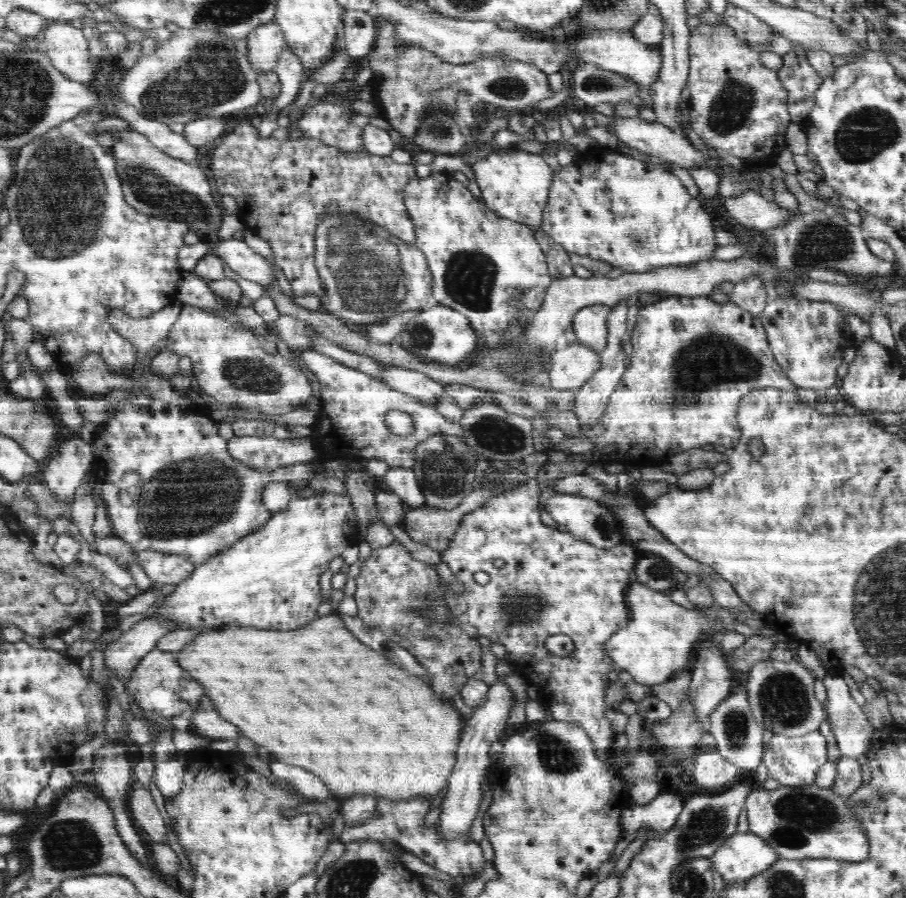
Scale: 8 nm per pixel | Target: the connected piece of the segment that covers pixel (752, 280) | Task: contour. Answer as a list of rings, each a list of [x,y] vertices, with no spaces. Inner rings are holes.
[[[750,275],[735,282],[729,300],[735,302],[740,308],[760,317],[760,312],[766,308],[769,292],[762,279],[756,275]]]

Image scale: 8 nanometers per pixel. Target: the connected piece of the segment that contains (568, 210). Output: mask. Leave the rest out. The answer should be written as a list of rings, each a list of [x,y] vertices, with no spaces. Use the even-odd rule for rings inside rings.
[[[598,144],[584,153],[578,153],[573,164],[569,167],[565,166],[562,170],[554,172],[553,184],[550,188],[550,195],[545,208],[541,229],[550,235],[550,238],[553,238],[554,242],[568,252],[568,254],[576,253],[580,256],[588,256],[596,261],[604,261],[628,273],[654,271],[657,268],[670,265],[684,266],[698,264],[698,262],[710,260],[712,253],[718,248],[718,245],[716,245],[714,224],[712,224],[712,216],[710,213],[704,211],[703,200],[692,197],[682,185],[682,182],[672,172],[665,169],[661,164],[652,164],[648,160],[644,162],[635,160],[626,154],[615,153],[613,150],[610,151]]]

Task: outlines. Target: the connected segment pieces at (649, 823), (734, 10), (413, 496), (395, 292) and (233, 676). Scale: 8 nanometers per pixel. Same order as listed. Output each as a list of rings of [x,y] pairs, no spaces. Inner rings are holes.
[[[661,792],[652,802],[645,805],[630,803],[622,809],[621,828],[623,832],[638,832],[642,826],[651,828],[658,836],[676,824],[684,806],[684,800],[676,794]]]
[[[732,3],[728,4],[723,13],[723,22],[731,26],[737,36],[755,50],[758,50],[760,45],[767,45],[776,34],[769,24]]]
[[[390,467],[382,475],[382,480],[384,480],[388,490],[396,493],[403,502],[406,502],[412,508],[422,507],[425,503],[425,496],[417,483],[413,469]]]
[[[324,212],[315,230],[315,264],[324,285],[325,312],[339,319],[355,324],[380,324],[400,312],[421,312],[432,305],[432,275],[426,263],[426,256],[412,245],[398,240],[381,226],[357,220],[355,216],[341,212]]]
[[[328,615],[324,618],[317,617],[310,626],[304,626],[300,630],[290,630],[290,632],[276,632],[276,630],[258,630],[258,628],[232,628],[224,626],[220,630],[208,629],[198,636],[192,644],[186,645],[184,650],[179,651],[177,660],[180,667],[186,673],[198,681],[205,690],[205,694],[210,697],[212,705],[220,716],[227,722],[238,726],[241,735],[250,738],[256,745],[266,747],[273,759],[280,760],[290,765],[302,766],[310,770],[312,774],[320,776],[330,791],[339,797],[352,797],[358,794],[371,794],[376,798],[386,798],[386,800],[410,800],[418,796],[429,796],[436,798],[439,792],[446,788],[449,776],[452,774],[454,764],[456,764],[456,750],[462,734],[462,718],[460,712],[452,703],[443,702],[434,695],[431,685],[426,686],[426,682],[420,677],[403,670],[400,666],[392,662],[370,646],[362,644],[350,631],[344,627],[344,621],[338,615]]]

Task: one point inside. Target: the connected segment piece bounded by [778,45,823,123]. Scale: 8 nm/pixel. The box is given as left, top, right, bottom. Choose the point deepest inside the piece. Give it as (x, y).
(800, 79)

